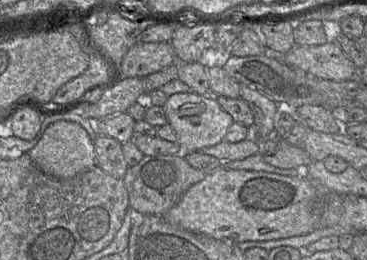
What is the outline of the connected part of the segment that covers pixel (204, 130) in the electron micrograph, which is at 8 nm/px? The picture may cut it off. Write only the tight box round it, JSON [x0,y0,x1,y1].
[162,93,234,153]

